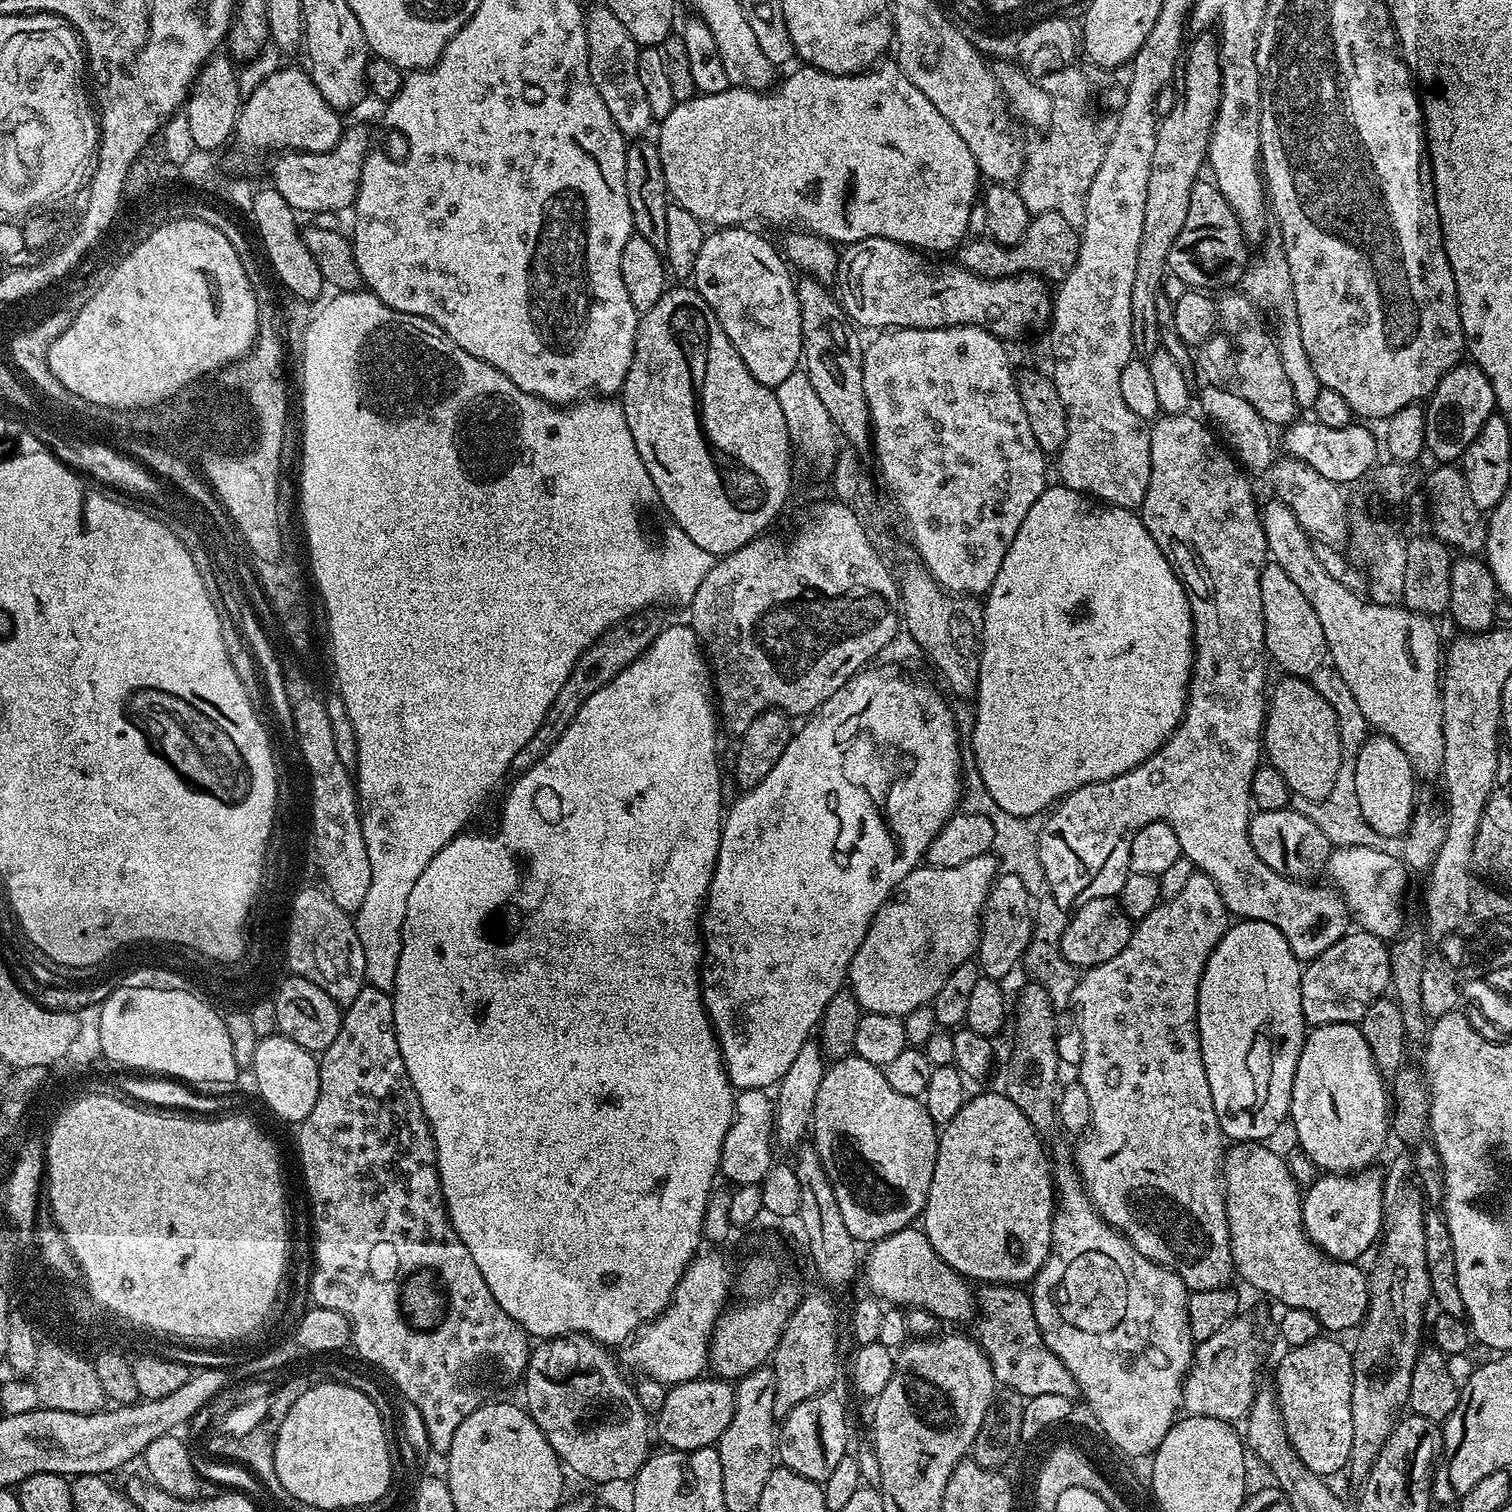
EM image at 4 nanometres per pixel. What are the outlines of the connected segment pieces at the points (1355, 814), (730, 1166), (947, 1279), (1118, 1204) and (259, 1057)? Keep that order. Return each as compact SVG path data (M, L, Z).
M1325 664L1318 670L1314 670L1314 674L1308 678L1308 681L1314 686L1318 694L1321 694L1322 698L1325 698L1326 702L1330 704L1339 720L1340 766L1338 778L1335 779L1334 790L1331 791L1329 801L1324 806L1327 812L1323 816L1318 815L1319 803L1303 797L1302 794L1290 794L1288 808L1294 810L1295 813L1302 814L1303 817L1310 817L1311 820L1315 820L1316 825L1335 847L1366 845L1368 848L1381 849L1385 845L1385 837L1378 835L1362 818L1362 810L1358 803L1358 794L1353 778L1353 771L1357 766L1357 754L1360 753L1361 746L1370 734L1370 726L1361 710L1358 709L1350 688L1331 665Z
M746 1088L737 1095L736 1113L732 1115L730 1130L722 1142L719 1175L733 1185L759 1184L774 1163L774 1137L772 1135L772 1114L774 1100L765 1089Z
M913 1226L903 1228L894 1234L890 1234L886 1238L875 1241L871 1245L872 1248L868 1252L868 1261L863 1261L862 1276L868 1279L867 1291L871 1295L879 1298L888 1306L905 1306L909 1309L920 1308L923 1312L928 1312L935 1316L937 1321L944 1320L968 1320L971 1321L977 1315L976 1297L969 1281L960 1276L946 1262L942 1262L942 1258L934 1250L934 1246L930 1246L930 1242L926 1238L926 1234L919 1227Z
M1199 870L1193 871L1192 877L1180 887L1178 894L1174 894L1172 900L1166 900L1156 905L1154 910L1150 910L1150 914L1146 914L1146 918L1142 918L1131 929L1131 936L1126 946L1119 951L1114 958L1109 961L1104 961L1101 964L1096 964L1089 967L1083 973L1078 982L1078 986L1072 992L1072 1004L1074 1005L1074 1017L1076 1024L1081 1028L1082 1034L1082 1060L1078 1067L1078 1083L1086 1090L1086 1095L1090 1098L1090 1118L1091 1124L1088 1125L1088 1131L1079 1137L1080 1140L1076 1144L1076 1152L1074 1148L1074 1163L1080 1172L1080 1182L1084 1185L1084 1191L1088 1193L1090 1202L1098 1210L1098 1214L1111 1228L1116 1229L1125 1236L1134 1246L1134 1250L1138 1250L1138 1254L1142 1254L1146 1258L1150 1258L1156 1264L1161 1264L1164 1268L1168 1268L1174 1274L1178 1274L1178 1278L1182 1278L1182 1282L1186 1285L1189 1292L1197 1292L1198 1290L1214 1290L1215 1288L1225 1287L1229 1283L1228 1279L1233 1279L1234 1269L1232 1266L1232 1251L1230 1250L1230 1226L1226 1218L1226 1202L1224 1201L1224 1182L1222 1179L1222 1161L1226 1151L1226 1137L1224 1131L1220 1128L1218 1122L1218 1114L1214 1110L1214 1098L1210 1094L1210 1082L1206 1082L1206 1066L1202 1062L1202 1050L1200 1049L1200 1035L1198 1034L1198 986L1202 982L1202 974L1206 970L1206 962L1210 958L1210 954L1218 946L1218 942L1224 937L1224 932L1230 927L1230 913L1228 907L1222 902L1222 894L1218 890L1218 886L1210 877Z
M279 1034L260 1037L250 1065L251 1072L265 1106L278 1119L289 1120L296 1126L310 1114L310 1110L314 1110L314 1102L318 1102L320 1065L317 1057L298 1046L298 1042L290 1042L290 1038Z

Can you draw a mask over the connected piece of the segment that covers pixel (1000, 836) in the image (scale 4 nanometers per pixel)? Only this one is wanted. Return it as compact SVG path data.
M964 750L961 756L959 753L958 763L962 773L963 811L976 812L980 816L990 818L990 822L994 826L992 852L998 861L999 867L1003 869L1004 872L1009 872L1018 878L1022 878L1022 886L1026 886L1029 896L1039 898L1049 895L1048 883L1044 877L1040 855L1036 849L1038 843L1037 821L1027 816L1006 814L1006 810L998 807L994 802L994 798L990 798L990 794L982 782L982 774L976 768L976 759L970 750Z

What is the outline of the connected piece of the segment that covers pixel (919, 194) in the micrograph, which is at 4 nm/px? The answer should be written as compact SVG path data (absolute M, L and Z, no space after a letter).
M877 63L867 72L858 72L854 76L839 76L811 66L800 66L797 72L790 73L785 80L783 77L771 90L755 92L749 88L729 87L727 92L709 96L697 94L691 100L677 102L670 114L666 114L666 118L659 121L660 140L655 141L660 152L662 174L665 175L669 197L690 210L690 214L694 214L694 218L698 218L705 226L748 226L753 223L751 220L760 219L768 224L777 224L783 230L795 226L831 240L837 246L847 246L862 238L885 236L899 244L906 244L913 250L929 248L932 252L948 252L952 247L955 249L969 235L967 232L968 223L972 220L972 207L975 204L977 207L978 204L976 183L981 183L980 171L976 169L966 142L958 138L958 130L954 130L954 126L950 126L950 122L946 122L946 118L938 114L934 102L930 102L930 98L926 98L926 94L922 94L922 90L918 90L918 86L914 86L914 82L904 76L899 64L884 63Z

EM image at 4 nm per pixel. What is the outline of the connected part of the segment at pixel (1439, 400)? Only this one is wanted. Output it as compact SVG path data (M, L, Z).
M1461 362L1456 364L1438 382L1432 395L1426 401L1424 417L1426 418L1426 438L1424 446L1427 455L1433 456L1441 465L1451 465L1459 461L1465 450L1474 442L1478 430L1497 411L1494 390L1490 378L1482 374L1477 364Z

